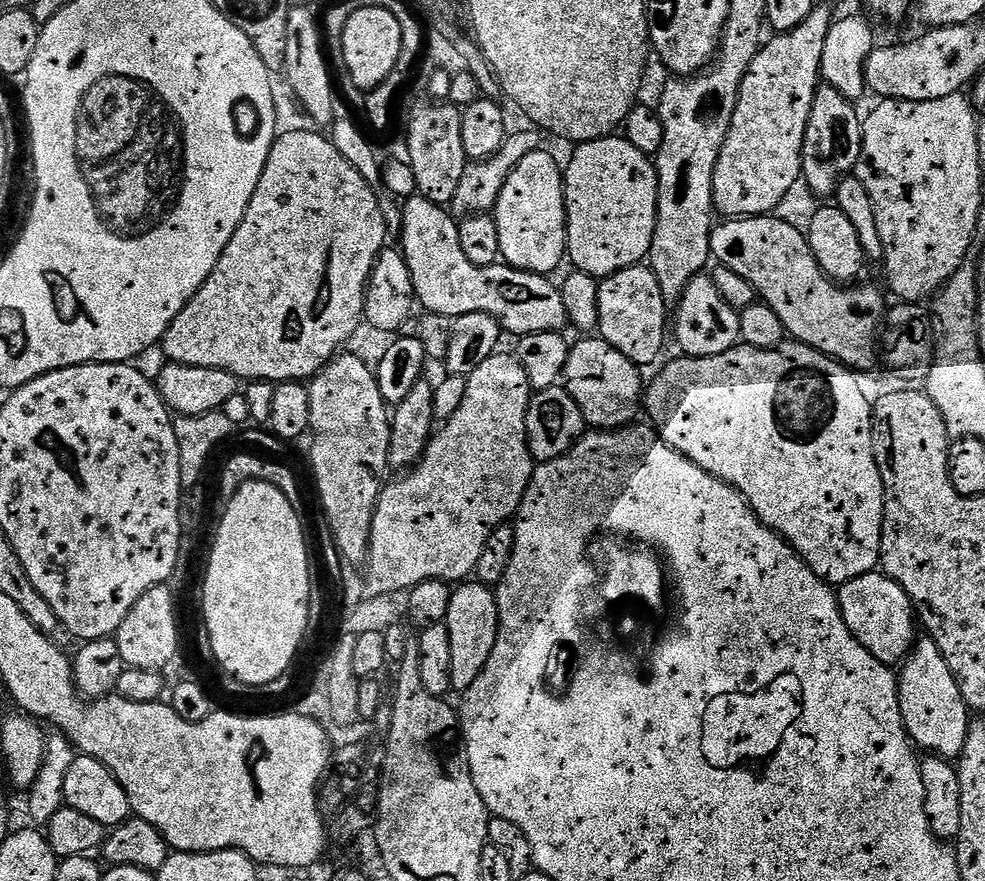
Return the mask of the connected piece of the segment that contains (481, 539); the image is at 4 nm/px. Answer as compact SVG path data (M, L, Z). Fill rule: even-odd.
M512 354L486 358L486 362L467 378L462 406L439 425L420 463L401 475L404 476L401 480L381 487L372 519L364 576L369 597L408 591L427 580L467 581L476 571L478 558L482 558L490 534L509 523L520 509L534 467L526 438L526 414L534 395L533 386L526 378L526 370L522 370L519 360Z

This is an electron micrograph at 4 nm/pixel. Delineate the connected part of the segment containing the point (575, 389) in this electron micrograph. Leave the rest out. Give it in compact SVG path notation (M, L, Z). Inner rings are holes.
M580 338L577 344L575 341L569 347L562 380L574 402L578 402L585 425L596 430L620 430L631 425L636 415L641 415L646 380L640 377L640 372L626 354L607 344L603 338Z

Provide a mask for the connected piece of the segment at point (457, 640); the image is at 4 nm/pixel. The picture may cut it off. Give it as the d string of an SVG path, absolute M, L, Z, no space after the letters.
M479 582L461 583L453 591L450 598L450 610L446 623L450 634L450 682L452 683L452 692L463 694L470 686L474 686L474 678L478 678L478 674L482 674L486 662L490 662L494 642L498 642L498 606L496 605L495 591L489 585Z

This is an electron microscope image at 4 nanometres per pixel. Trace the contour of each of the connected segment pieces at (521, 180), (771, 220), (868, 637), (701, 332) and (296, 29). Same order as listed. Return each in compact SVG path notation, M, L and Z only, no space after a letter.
M551 151L526 154L506 179L494 215L503 263L541 274L552 274L560 263L565 263L568 211L564 205L564 173Z
M779 215L738 216L717 223L712 230L712 254L723 267L734 270L742 278L746 278L754 286L759 299L778 314L784 326L784 331L793 341L816 348L834 360L845 364L847 368L861 370L872 368L878 358L878 337L886 320L885 293L872 284L841 286L831 280L820 268L820 263L808 245L808 237L780 220Z
M883 571L867 572L858 578L850 578L850 582L839 585L840 613L854 638L878 658L878 662L896 666L912 651L918 639L918 621L912 600L894 582L885 576Z
M711 275L696 276L685 290L674 310L674 340L686 356L710 358L714 354L726 354L726 350L737 347L740 338L740 312L722 296Z
M297 3L288 19L288 46L283 71L288 72L288 84L296 91L309 118L316 124L331 125L338 115L336 92L332 89L332 76L328 73L328 60L324 57L324 44L320 41L320 24L304 4Z

